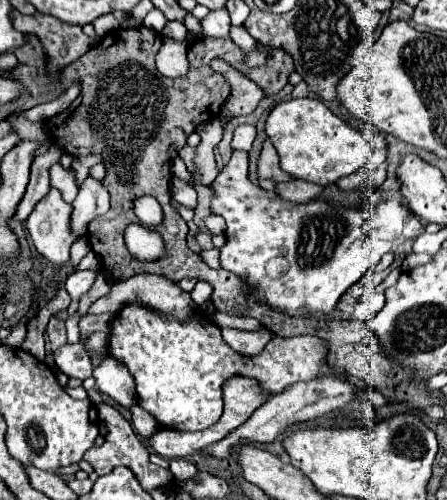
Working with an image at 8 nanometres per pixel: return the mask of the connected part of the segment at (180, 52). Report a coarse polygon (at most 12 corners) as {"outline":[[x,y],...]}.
{"outline":[[162,38],[156,66],[164,76],[188,72],[188,44]]}

